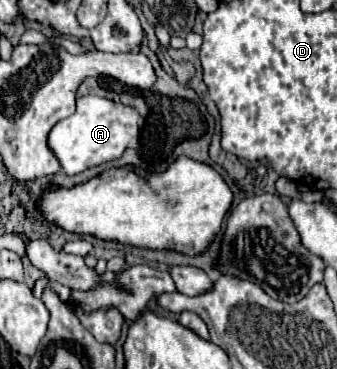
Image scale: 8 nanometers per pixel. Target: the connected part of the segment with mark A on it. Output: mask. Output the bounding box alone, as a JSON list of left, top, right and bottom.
[48,96,142,176]

